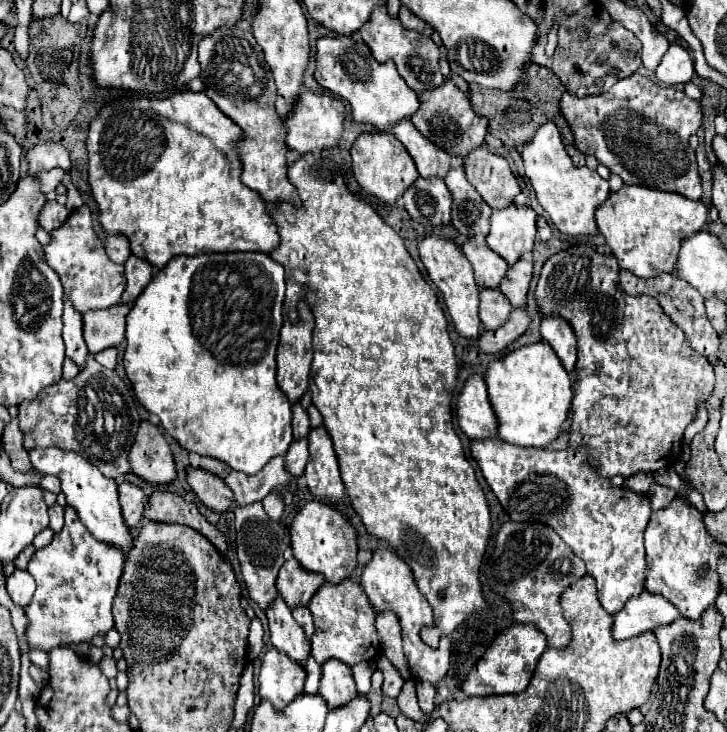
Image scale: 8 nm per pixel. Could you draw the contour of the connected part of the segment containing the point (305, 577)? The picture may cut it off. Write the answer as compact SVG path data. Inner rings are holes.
M294 558L284 562L276 580L276 588L290 608L308 606L310 604L308 600L314 596L314 592L318 592L322 584L324 584L324 576L306 572Z

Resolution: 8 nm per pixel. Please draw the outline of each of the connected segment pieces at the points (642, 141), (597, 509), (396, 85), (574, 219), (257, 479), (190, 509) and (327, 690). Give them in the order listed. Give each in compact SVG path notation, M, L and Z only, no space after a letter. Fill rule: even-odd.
M636 72L628 78L618 80L618 84L614 84L608 92L602 92L602 94L578 98L566 92L566 96L562 96L560 100L560 108L576 136L578 150L584 154L596 156L598 162L606 166L612 174L620 176L624 184L676 192L690 200L702 198L702 178L698 174L694 150L688 144L690 134L698 132L702 126L702 108L700 108L700 102L690 100L680 88L660 86L652 82L650 78L640 76Z
M486 438L472 442L472 458L478 462L486 482L500 500L502 508L514 522L540 522L550 528L586 562L586 570L596 578L598 600L606 612L620 612L626 602L646 592L646 548L644 532L652 514L648 494L636 494L622 486L612 486L610 478L598 472L598 466L588 462L586 446L566 448L560 452L510 446L500 438Z
M346 36L342 38L320 38L316 54L316 80L322 88L350 102L352 118L360 124L372 124L378 130L390 130L404 118L418 112L418 94L408 88L396 70L394 62L376 62L370 48L364 42L354 42Z
M554 122L544 124L532 142L528 142L522 148L522 160L526 168L526 176L532 182L532 188L536 192L536 198L540 206L548 212L554 226L568 234L568 236L594 236L598 234L598 226L594 220L594 214L602 202L610 196L610 184L608 180L600 178L596 170L590 170L588 166L574 166L570 154L566 152L564 140L560 130Z
M276 456L274 460L270 460L270 464L266 464L266 468L262 468L262 472L254 476L232 470L224 482L232 488L236 506L258 502L272 490L282 490L292 496L298 494L298 478L286 472L284 456Z
M154 490L148 498L148 508L144 512L146 522L170 522L184 524L198 532L202 532L222 554L226 554L226 538L224 534L212 526L196 508L194 502L186 502L178 492Z
M328 660L322 664L322 680L318 694L328 702L328 708L342 708L350 700L358 698L358 688L352 676L352 668L340 660Z

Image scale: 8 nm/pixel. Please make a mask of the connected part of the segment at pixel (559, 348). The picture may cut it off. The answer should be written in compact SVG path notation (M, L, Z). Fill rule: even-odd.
M542 316L542 338L554 348L558 358L562 360L564 368L570 372L576 364L576 336L570 328L568 320L562 316Z

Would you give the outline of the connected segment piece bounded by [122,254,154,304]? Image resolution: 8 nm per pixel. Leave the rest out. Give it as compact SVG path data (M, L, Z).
M130 254L130 258L126 260L124 266L126 266L124 274L126 274L128 284L126 284L122 302L126 304L126 302L132 302L144 290L144 286L150 282L150 278L154 274L154 268L152 268L152 264L146 264L146 260L138 260L134 254Z

